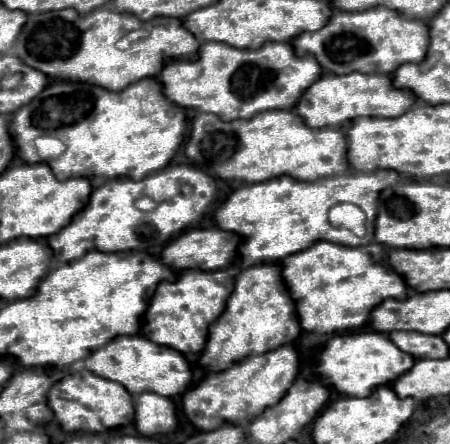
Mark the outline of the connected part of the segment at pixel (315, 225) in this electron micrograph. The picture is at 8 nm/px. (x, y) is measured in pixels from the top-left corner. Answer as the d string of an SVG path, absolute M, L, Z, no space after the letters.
M374 170L374 172L356 172L356 174L344 174L344 176L328 176L328 178L318 178L318 180L312 180L312 182L294 180L290 176L278 176L278 178L272 178L272 180L266 180L266 182L246 184L242 188L238 188L218 208L216 222L218 222L220 228L236 232L236 234L240 234L244 238L244 244L242 244L244 266L262 264L262 262L280 262L280 260L284 260L290 254L306 250L308 246L312 246L318 240L328 240L328 242L336 242L336 244L354 246L352 232L332 226L330 220L328 220L328 210L334 204L352 202L352 204L358 204L364 212L374 212L374 222L376 222L376 210L378 210L378 196L380 196L380 192L386 186L392 186L392 184L404 182L404 180L406 178L402 178L394 170Z

